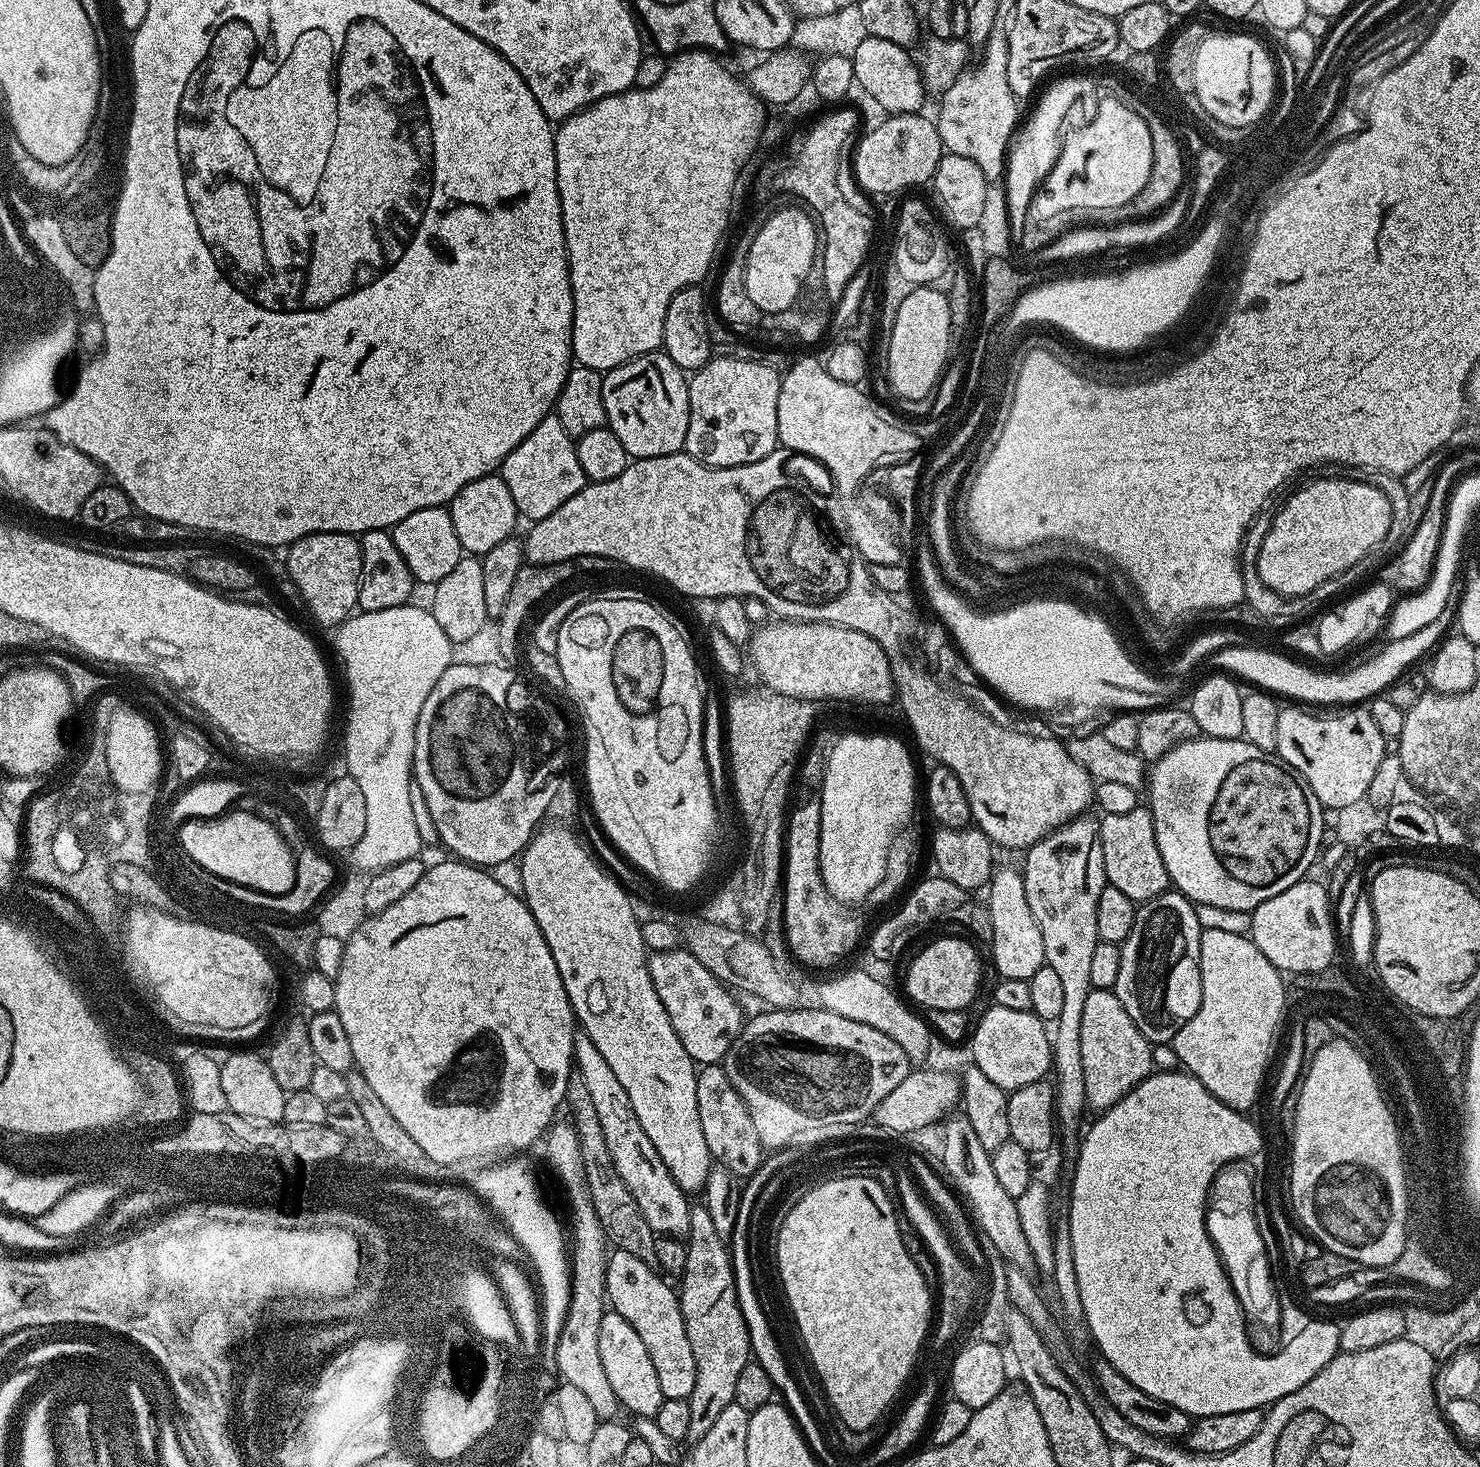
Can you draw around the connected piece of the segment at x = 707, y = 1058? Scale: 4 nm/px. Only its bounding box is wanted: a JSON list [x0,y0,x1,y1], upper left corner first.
[648,947,746,1066]

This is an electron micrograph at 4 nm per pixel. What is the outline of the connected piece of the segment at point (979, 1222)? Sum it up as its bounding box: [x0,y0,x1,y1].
[944,1114,1032,1270]

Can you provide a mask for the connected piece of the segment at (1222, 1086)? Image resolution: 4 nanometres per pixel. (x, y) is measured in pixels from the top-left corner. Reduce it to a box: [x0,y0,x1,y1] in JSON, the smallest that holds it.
[1170,929,1286,1113]

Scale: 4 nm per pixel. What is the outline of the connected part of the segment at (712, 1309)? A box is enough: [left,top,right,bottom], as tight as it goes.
[678,1203,752,1446]

